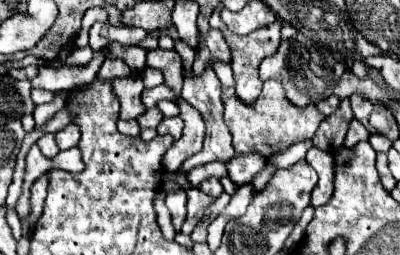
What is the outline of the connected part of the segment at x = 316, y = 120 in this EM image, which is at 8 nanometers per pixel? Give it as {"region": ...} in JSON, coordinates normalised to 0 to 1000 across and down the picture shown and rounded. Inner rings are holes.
{"region":[[[660,318],[655,365],[640,388],[635,420],[615,420],[590,373],[585,349],[555,357],[560,396],[560,467],[565,490],[585,537],[585,584],[590,600],[650,600],[660,616],[675,616],[680,600],[715,592],[725,569],[745,553],[775,553],[795,506],[795,490],[810,475],[810,451],[790,427],[790,412],[770,420],[740,420],[710,380],[710,349],[700,318]]]}

